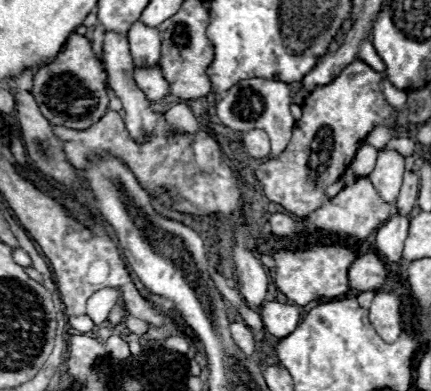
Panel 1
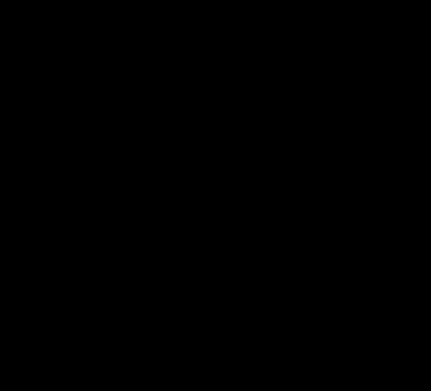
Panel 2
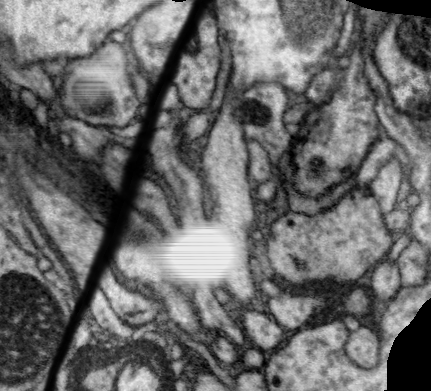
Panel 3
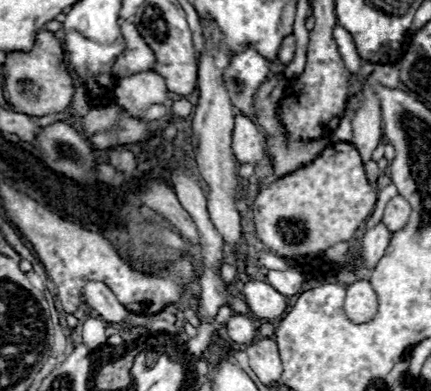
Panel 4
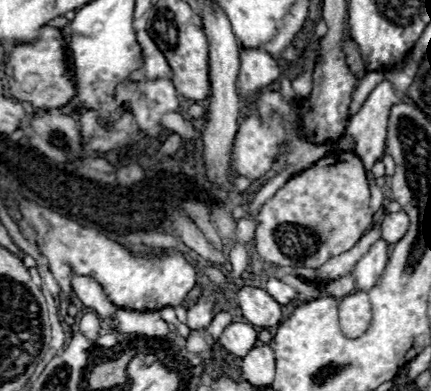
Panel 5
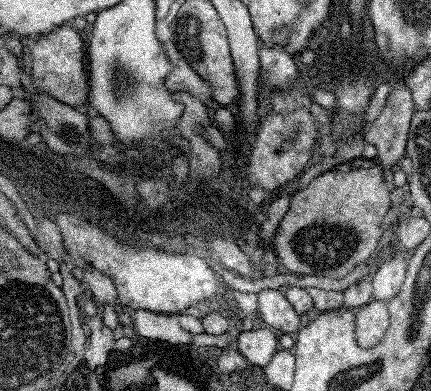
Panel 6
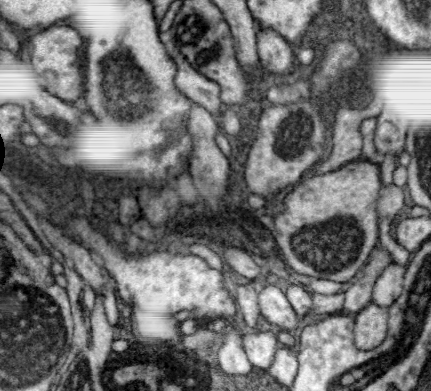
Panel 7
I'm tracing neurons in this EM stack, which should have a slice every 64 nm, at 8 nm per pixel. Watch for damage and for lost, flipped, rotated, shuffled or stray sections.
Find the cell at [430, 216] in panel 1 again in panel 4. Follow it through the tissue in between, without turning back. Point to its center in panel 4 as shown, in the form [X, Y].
[397, 214]

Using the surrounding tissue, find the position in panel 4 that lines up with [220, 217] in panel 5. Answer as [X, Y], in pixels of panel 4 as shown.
[219, 212]

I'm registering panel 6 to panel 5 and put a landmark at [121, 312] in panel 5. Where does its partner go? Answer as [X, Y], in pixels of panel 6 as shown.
[140, 316]

